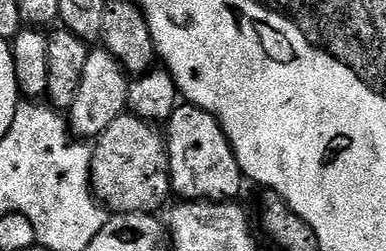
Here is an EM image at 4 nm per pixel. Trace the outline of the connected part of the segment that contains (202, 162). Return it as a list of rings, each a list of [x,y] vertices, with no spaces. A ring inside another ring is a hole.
[[[178,104],[167,122],[169,147],[169,178],[173,193],[188,201],[232,202],[240,198],[243,174],[233,146],[229,144],[217,117],[203,111],[198,105]]]

